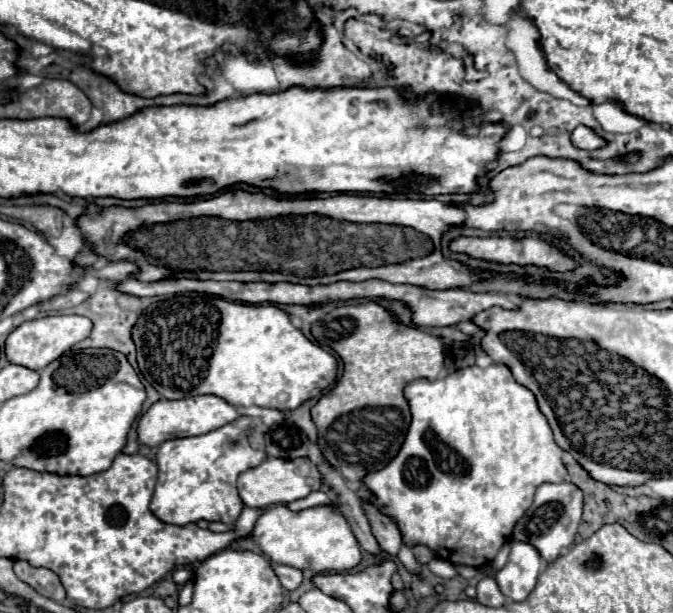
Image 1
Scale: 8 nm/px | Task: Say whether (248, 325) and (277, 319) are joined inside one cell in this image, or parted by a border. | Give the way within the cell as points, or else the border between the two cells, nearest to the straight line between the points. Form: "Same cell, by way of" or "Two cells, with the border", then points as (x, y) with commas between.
Same cell, by way of (263, 322)

